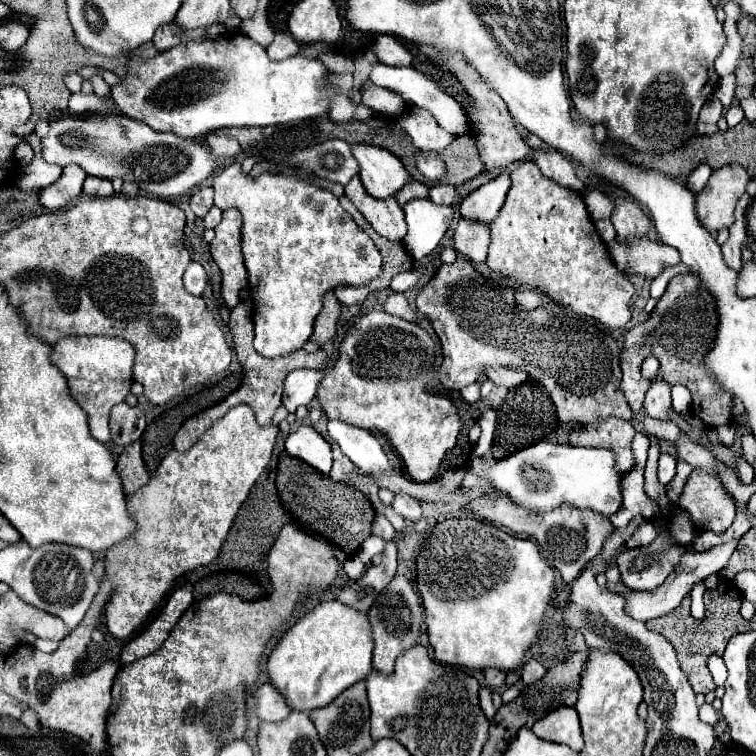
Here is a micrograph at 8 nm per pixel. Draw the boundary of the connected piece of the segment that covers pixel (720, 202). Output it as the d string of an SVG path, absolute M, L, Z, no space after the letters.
M727 165L713 171L703 191L695 195L695 213L707 231L715 233L721 227L731 227L735 205L745 193L749 179L741 165Z

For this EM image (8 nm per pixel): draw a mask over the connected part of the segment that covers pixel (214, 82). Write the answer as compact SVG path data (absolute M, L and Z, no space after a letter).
M239 33L231 39L185 41L159 53L153 59L147 59L147 65L145 61L133 63L131 73L127 71L125 79L111 89L111 97L123 115L145 121L155 131L173 131L179 137L197 139L207 131L221 127L265 127L325 115L329 97L337 93L337 89L347 97L355 97L353 75L333 73L321 63L321 59L311 59L307 55L293 55L283 61L271 61L265 47Z

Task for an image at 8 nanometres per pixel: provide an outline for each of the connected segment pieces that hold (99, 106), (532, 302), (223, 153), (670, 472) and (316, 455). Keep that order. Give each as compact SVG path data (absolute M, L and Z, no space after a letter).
M73 93L69 97L69 113L71 115L87 115L87 113L101 113L107 107L107 101L103 97L97 97L95 93Z
M518 290L515 295L516 303L524 311L531 311L540 306L543 297L543 294L533 290Z
M207 135L205 141L207 141L207 145L209 145L209 149L211 149L211 153L215 157L235 157L241 151L239 143L235 139L231 139L231 137Z
M669 453L659 455L657 479L661 485L669 485L669 481L675 477L675 467L677 467L677 461Z
M303 423L297 431L293 431L287 437L285 449L289 455L303 459L311 467L319 469L323 475L331 471L331 463L333 463L331 445L307 423Z

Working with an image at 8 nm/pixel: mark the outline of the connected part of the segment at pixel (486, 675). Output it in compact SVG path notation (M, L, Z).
M485 669L483 671L483 685L489 687L489 689L497 689L505 683L505 671L499 671L499 669Z

